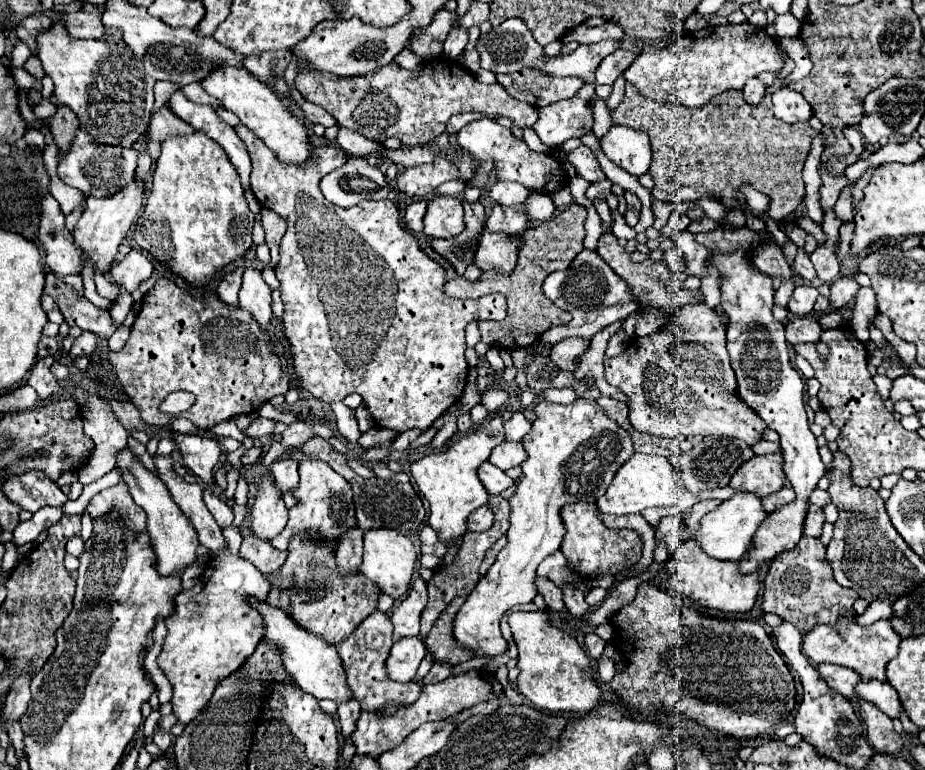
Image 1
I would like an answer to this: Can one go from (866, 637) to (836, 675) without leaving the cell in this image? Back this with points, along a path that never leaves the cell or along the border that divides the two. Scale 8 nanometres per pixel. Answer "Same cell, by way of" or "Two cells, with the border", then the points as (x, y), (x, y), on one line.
Two cells, with the border (816, 666), (823, 663), (847, 666), (848, 668), (853, 668), (854, 670), (856, 670), (856, 672), (858, 672), (858, 674), (862, 676), (863, 681)

